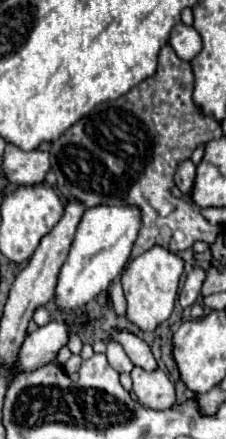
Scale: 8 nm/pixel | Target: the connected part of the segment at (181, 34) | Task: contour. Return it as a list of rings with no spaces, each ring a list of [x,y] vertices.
[[[178,23],[172,33],[170,33],[170,47],[176,51],[176,55],[184,61],[192,61],[200,49],[202,49],[202,39],[196,33],[194,27],[188,27],[184,23]]]

